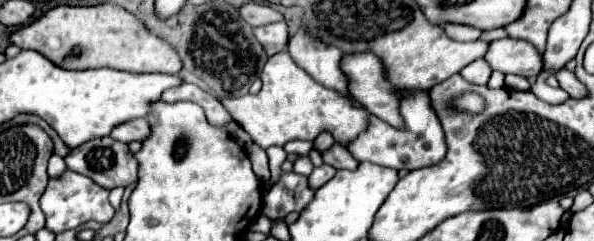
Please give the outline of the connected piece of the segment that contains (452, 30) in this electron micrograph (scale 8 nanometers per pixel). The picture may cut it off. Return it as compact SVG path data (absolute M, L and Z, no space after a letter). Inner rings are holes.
M445 24L445 34L459 42L471 42L471 40L479 40L481 30L475 30L471 26L461 26L461 24Z

